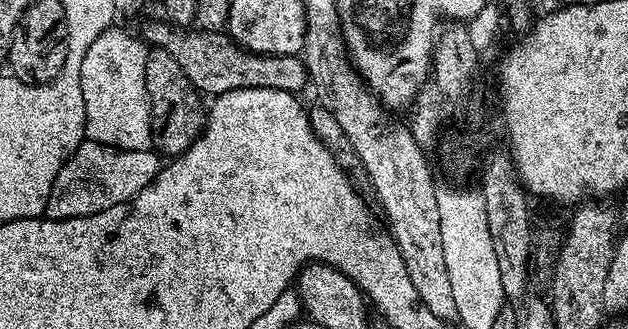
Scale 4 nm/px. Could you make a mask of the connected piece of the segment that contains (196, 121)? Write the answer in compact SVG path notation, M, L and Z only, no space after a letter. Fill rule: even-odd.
M151 47L146 54L146 89L150 103L150 125L152 126L152 145L163 157L181 156L192 146L195 138L202 135L204 127L203 97L188 82L184 70L176 58L162 48Z

